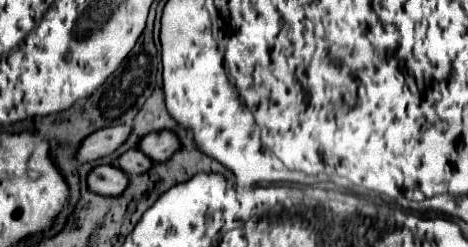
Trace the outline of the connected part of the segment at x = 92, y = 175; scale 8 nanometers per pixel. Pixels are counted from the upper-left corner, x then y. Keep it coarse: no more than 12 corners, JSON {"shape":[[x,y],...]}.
{"shape":[[95,166],[87,188],[95,194],[117,196],[127,174],[117,166]]}

